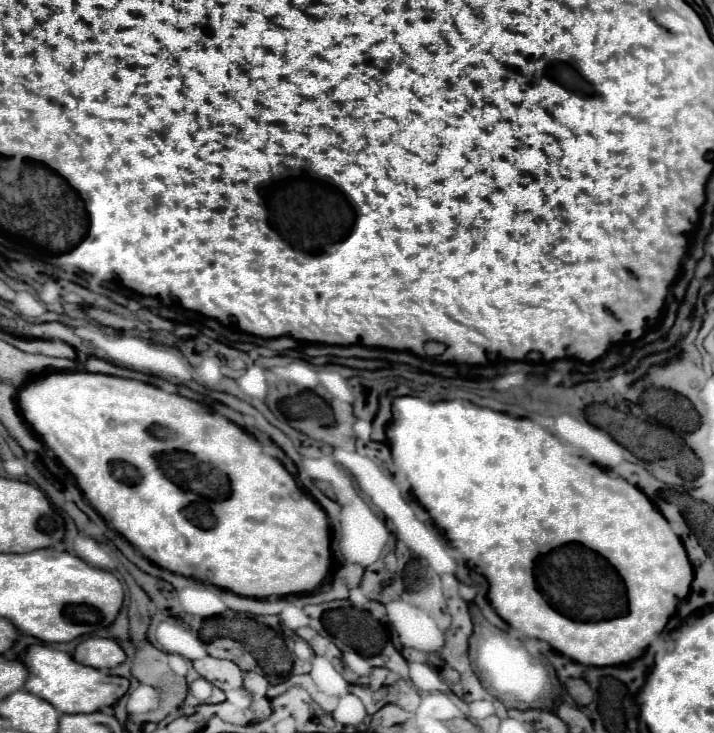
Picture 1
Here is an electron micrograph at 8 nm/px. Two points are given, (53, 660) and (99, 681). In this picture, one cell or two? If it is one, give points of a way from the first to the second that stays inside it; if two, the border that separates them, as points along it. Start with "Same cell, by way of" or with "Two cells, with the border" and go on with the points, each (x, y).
Same cell, by way of (68, 671)

